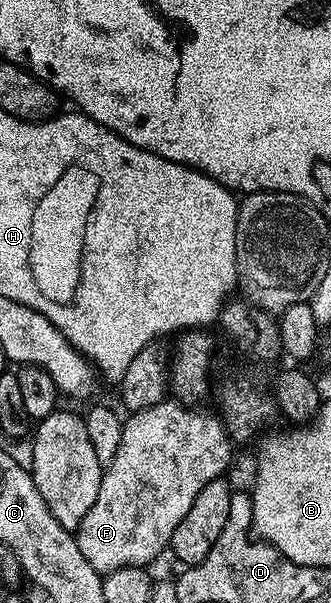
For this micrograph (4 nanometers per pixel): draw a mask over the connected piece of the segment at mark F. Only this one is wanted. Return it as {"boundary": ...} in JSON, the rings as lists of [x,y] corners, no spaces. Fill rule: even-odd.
{"boundary":[[[165,401],[158,405],[150,405],[150,409],[133,411],[124,419],[122,445],[118,445],[118,453],[114,453],[114,461],[110,461],[103,468],[100,476],[98,497],[94,501],[94,505],[90,505],[90,513],[86,513],[86,517],[82,517],[79,527],[74,532],[76,544],[82,553],[82,557],[86,557],[86,561],[90,561],[90,565],[94,565],[96,571],[107,573],[114,569],[122,569],[123,567],[144,567],[148,565],[151,559],[158,558],[163,551],[166,551],[169,544],[171,544],[174,537],[174,529],[178,529],[179,523],[182,522],[182,517],[186,517],[187,511],[190,510],[190,505],[194,505],[194,497],[198,497],[198,493],[202,493],[202,489],[207,483],[221,478],[225,474],[224,470],[231,465],[234,443],[233,440],[229,439],[223,422],[215,414],[212,416],[207,415],[204,411],[192,410],[196,409],[179,401]]]}

